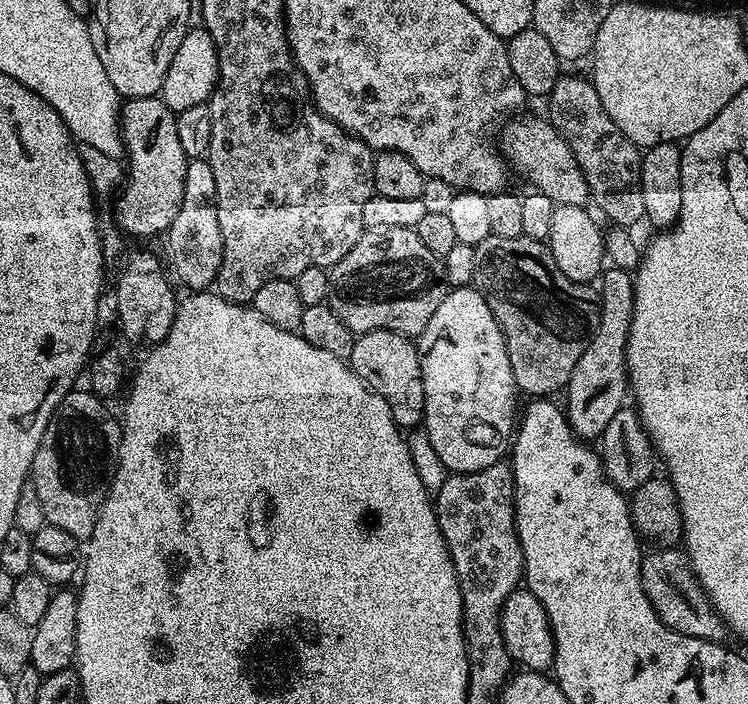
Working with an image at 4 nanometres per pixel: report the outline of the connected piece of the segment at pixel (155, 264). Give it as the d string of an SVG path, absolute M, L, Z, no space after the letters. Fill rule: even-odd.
M150 254L134 255L121 270L116 284L116 310L120 328L128 339L157 344L172 328L178 298L167 279L159 260Z

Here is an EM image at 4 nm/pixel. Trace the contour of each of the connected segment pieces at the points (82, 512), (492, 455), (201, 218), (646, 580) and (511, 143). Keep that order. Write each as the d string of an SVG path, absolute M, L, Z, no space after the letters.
M73 390L62 398L62 402L54 410L48 420L46 430L42 434L42 442L38 446L38 454L34 454L34 462L30 473L30 486L38 494L38 502L42 502L42 514L45 524L58 526L58 530L66 530L66 534L74 534L74 538L87 542L94 534L94 526L98 522L100 508L108 496L108 488L116 473L116 464L120 461L121 425L108 413L103 399L91 390Z
M474 287L451 289L442 298L438 310L426 322L418 337L422 386L424 387L423 431L430 438L430 446L447 466L449 473L477 472L486 466L494 466L505 459L514 440L514 425L518 420L516 396L518 389L510 370L510 358L506 354L506 342L486 298Z
M207 159L189 160L186 166L186 190L182 193L182 206L166 233L168 260L172 263L171 275L181 280L192 292L211 289L222 266L222 230L218 226L214 170Z
M679 547L645 551L640 562L640 573L642 590L646 590L646 598L650 598L650 604L667 628L693 641L727 641L730 629L704 593L704 587L700 585L700 579L694 574L692 563L688 560L687 551Z
M523 116L519 117L520 124L505 123L498 136L499 151L510 165L511 171L515 175L517 172L518 175L525 176L535 191L546 194L546 198L556 204L585 207L590 200L588 183L570 146L556 133L556 127L548 123L547 119Z

